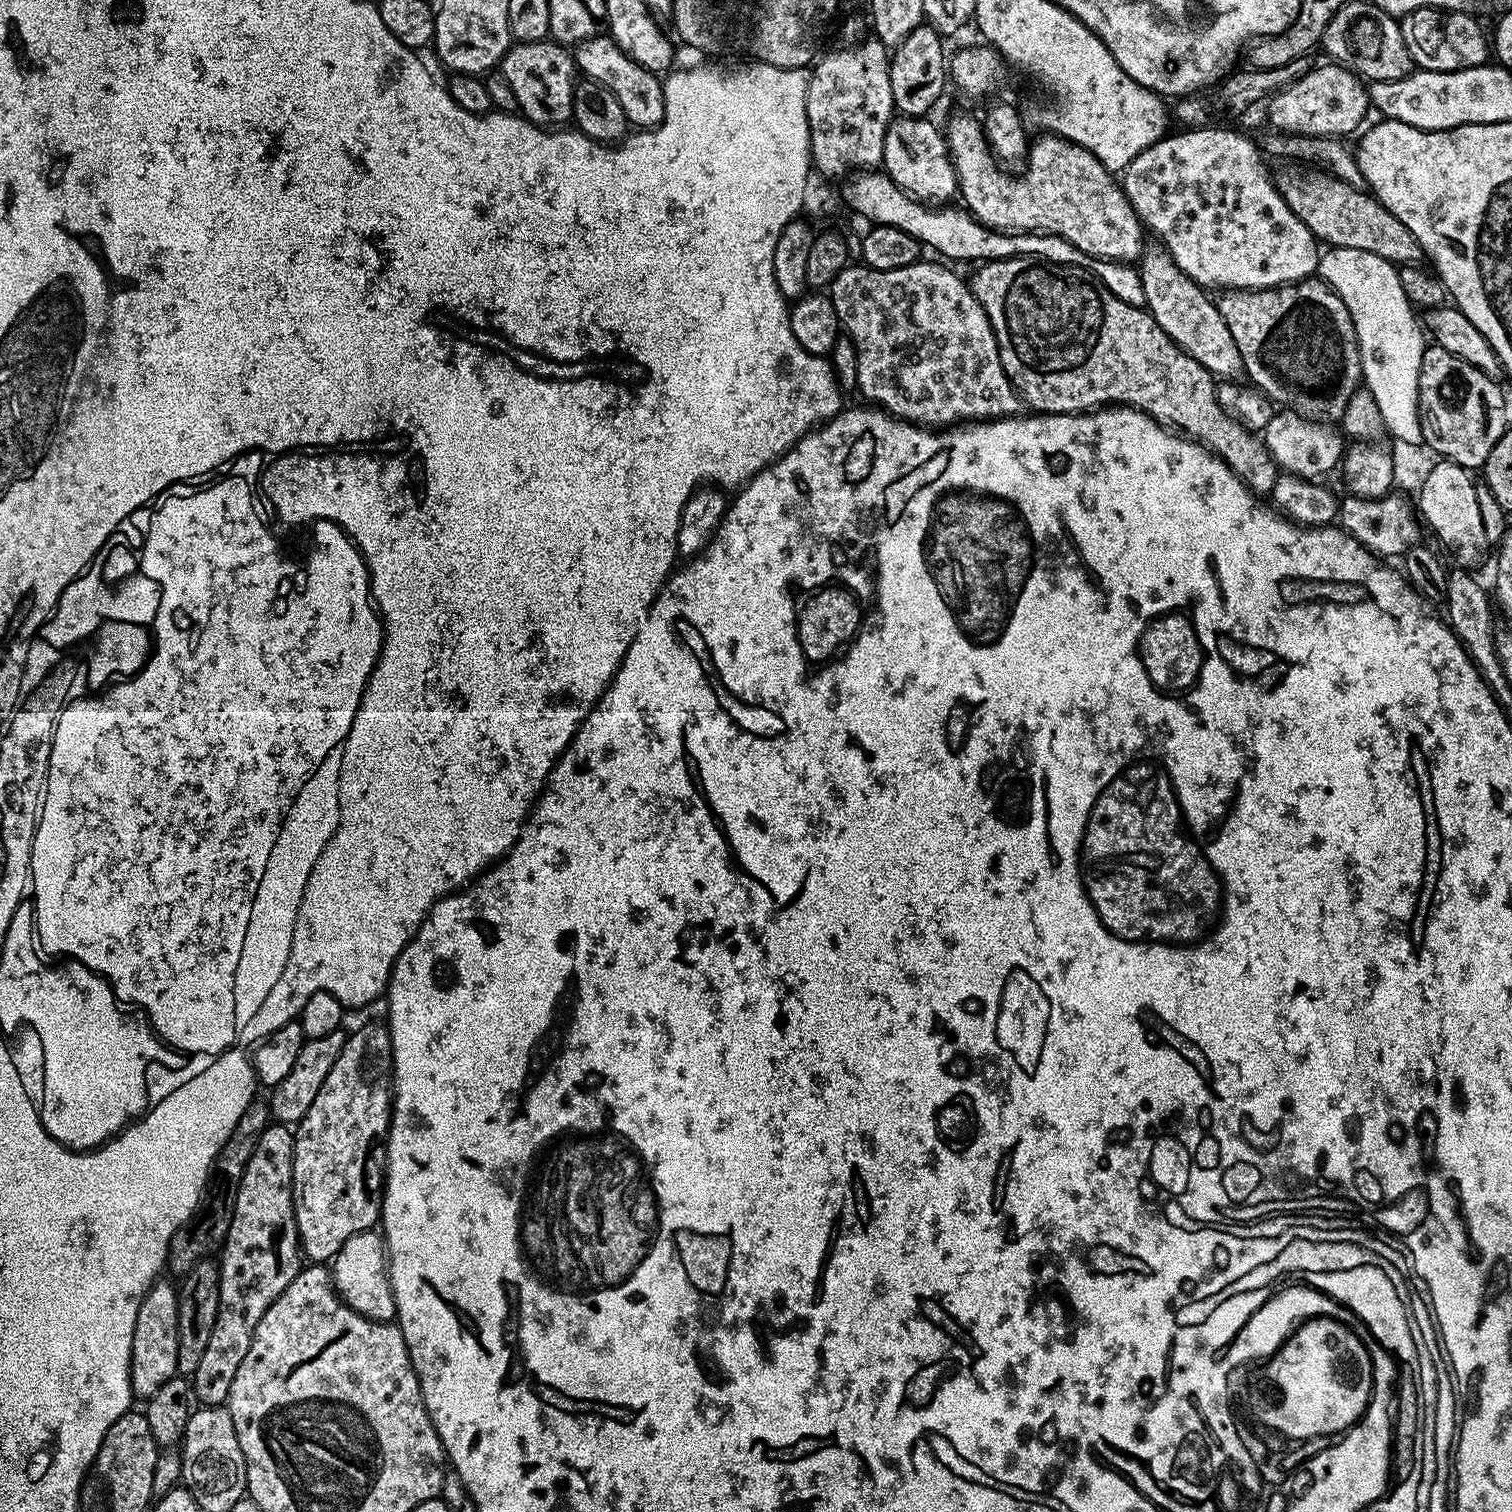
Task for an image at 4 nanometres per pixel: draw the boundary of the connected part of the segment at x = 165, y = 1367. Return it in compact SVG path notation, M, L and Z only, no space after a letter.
M164 1278L157 1279L152 1288L142 1298L142 1306L138 1306L138 1322L134 1322L134 1338L130 1354L130 1382L132 1394L136 1398L147 1398L158 1394L161 1386L166 1386L170 1378L177 1375L178 1366L178 1288L175 1283L167 1284Z

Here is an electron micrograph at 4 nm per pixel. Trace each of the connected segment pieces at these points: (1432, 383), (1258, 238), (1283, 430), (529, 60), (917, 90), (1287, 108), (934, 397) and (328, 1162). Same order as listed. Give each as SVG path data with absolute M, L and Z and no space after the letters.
M1435 346L1425 347L1418 378L1420 434L1437 457L1467 470L1483 469L1490 450L1494 450L1506 430L1504 392L1496 383L1462 358Z
M1215 127L1194 128L1191 130L1177 131L1177 136L1172 134L1165 135L1164 139L1158 141L1154 146L1150 146L1130 166L1125 168L1122 173L1122 187L1124 195L1128 197L1132 208L1136 212L1136 217L1140 219L1141 225L1149 233L1152 232L1157 241L1163 244L1164 249L1170 253L1174 262L1180 267L1194 283L1200 285L1205 290L1220 288L1219 290L1263 290L1266 288L1279 288L1285 284L1299 284L1317 275L1320 266L1321 249L1318 247L1318 241L1312 235L1311 230L1301 222L1297 216L1286 206L1286 202L1280 197L1277 191L1273 177L1268 177L1268 172L1264 169L1264 164L1260 161L1262 157L1261 149L1257 143L1252 140L1240 138L1234 132L1215 132Z
M1287 410L1273 415L1272 421L1262 430L1262 439L1268 447L1269 456L1281 473L1313 482L1324 478L1320 476L1326 475L1335 464L1337 467L1346 452L1346 440L1339 431L1323 424L1315 424L1313 420Z
M551 39L530 44L513 43L498 68L504 73L506 82L510 82L510 90L514 90L514 98L518 98L524 119L531 124L545 130L556 130L572 120L578 69L573 53L565 45Z
M921 24L915 27L910 35L898 45L891 53L890 68L890 88L892 96L892 104L895 111L903 117L921 118L929 115L928 113L939 100L944 84L948 82L948 66L946 56L944 60L944 48L942 46L943 39L934 27L929 24Z
M1335 62L1321 63L1306 78L1298 78L1288 88L1267 101L1268 120L1277 132L1290 135L1348 138L1370 112L1365 81L1349 68Z
M917 262L910 266L902 266L894 270L874 270L867 266L849 266L844 268L832 279L830 299L834 310L840 319L840 327L854 342L854 350L858 354L858 382L856 388L865 396L865 401L871 402L877 409L883 410L889 416L903 420L910 424L923 426L929 430L940 430L945 426L956 426L961 422L991 422L1001 418L1012 418L1022 408L1022 401L1015 388L1012 387L1010 378L1000 361L998 354L998 342L990 322L986 318L986 310L978 302L978 298L972 293L971 287L964 284L943 263L923 264Z
M387 1023L364 1024L355 1033L349 1035L347 1042L342 1046L342 1054L330 1066L330 1074L326 1074L326 1082L322 1082L322 1090L318 1090L318 1098L314 1098L310 1110L295 1125L292 1142L292 1205L296 1219L296 1232L300 1236L300 1246L303 1255L312 1262L328 1262L338 1254L338 1250L350 1238L359 1232L367 1232L377 1227L380 1219L380 1204L384 1201L384 1173L388 1158L388 1124L392 1120L392 1039L388 1033Z

